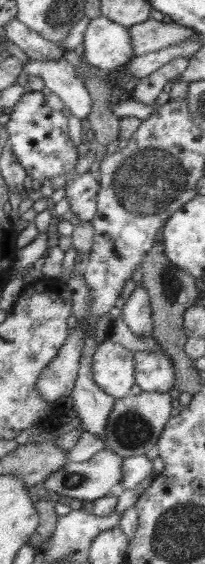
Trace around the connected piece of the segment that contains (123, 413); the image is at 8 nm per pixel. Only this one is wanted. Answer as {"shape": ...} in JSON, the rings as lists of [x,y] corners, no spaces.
{"shape":[[[142,392],[138,396],[130,394],[129,397],[116,399],[104,429],[105,450],[120,454],[122,458],[145,455],[157,446],[158,438],[162,436],[176,406],[177,402],[169,392]]]}

